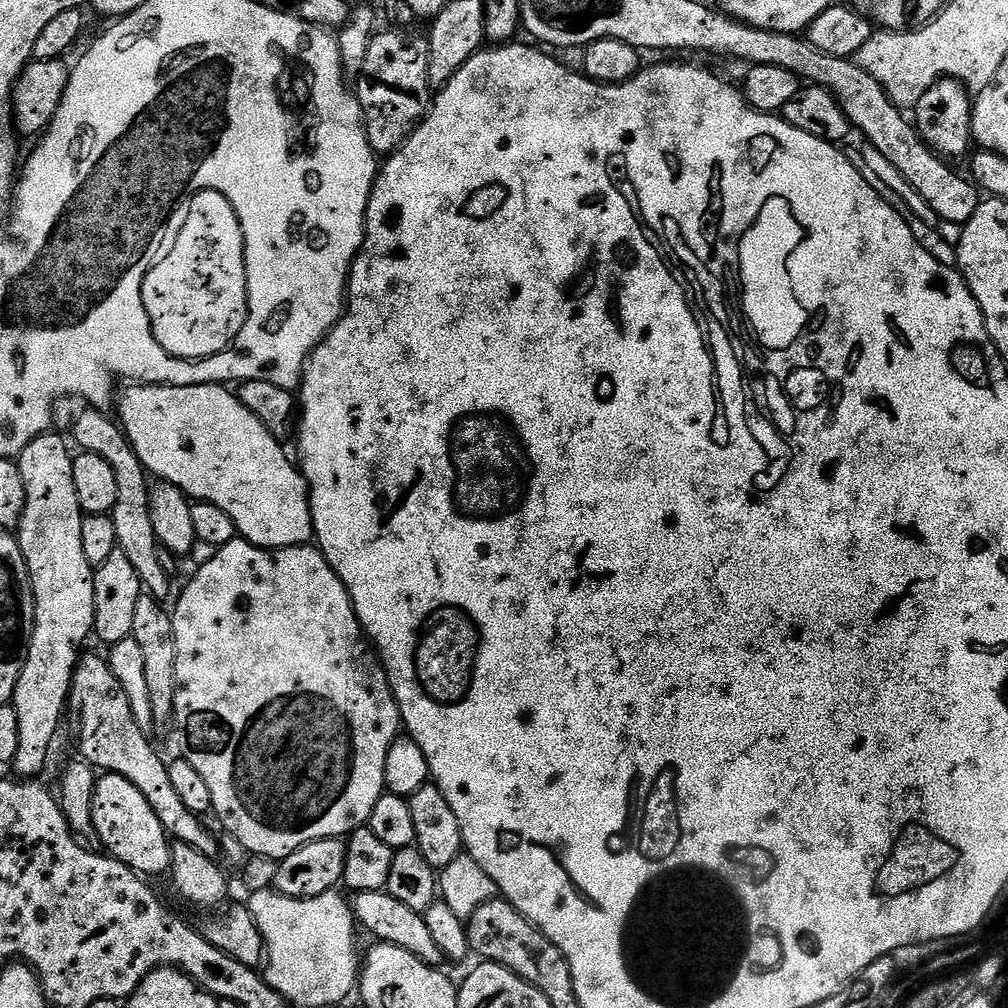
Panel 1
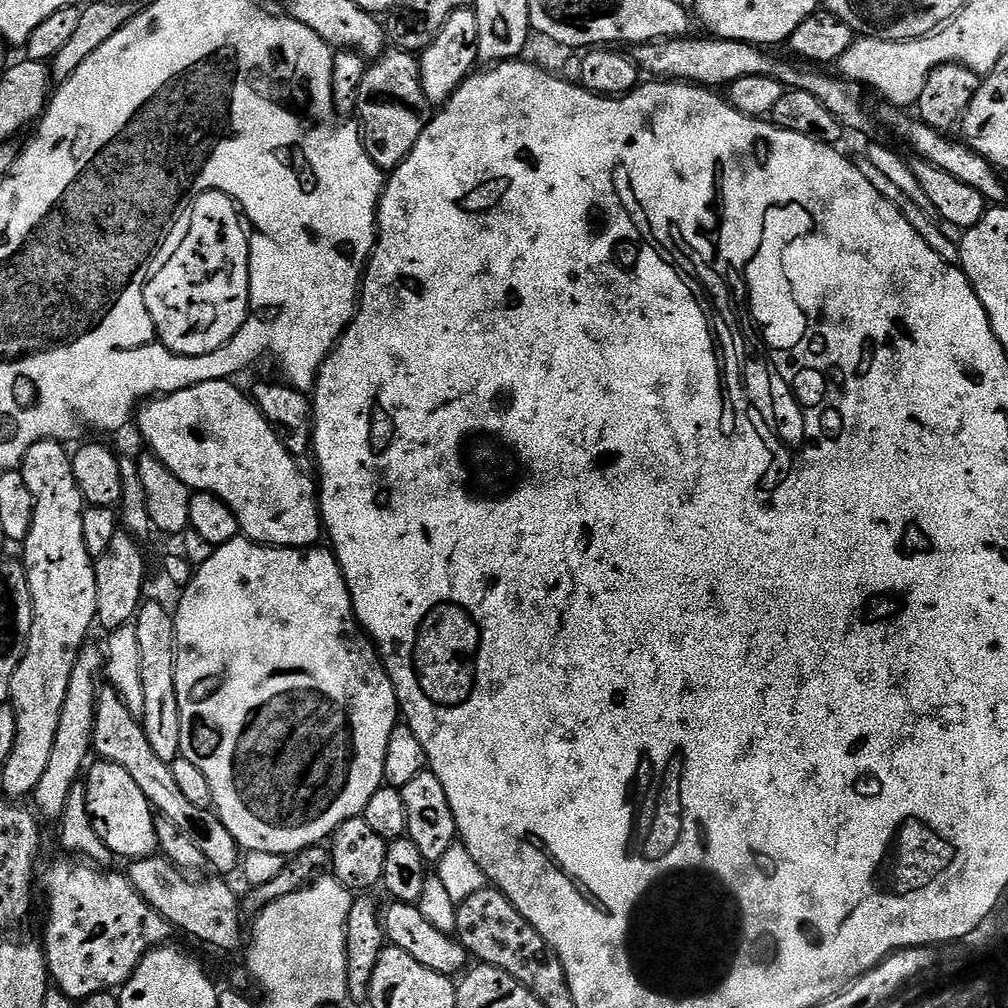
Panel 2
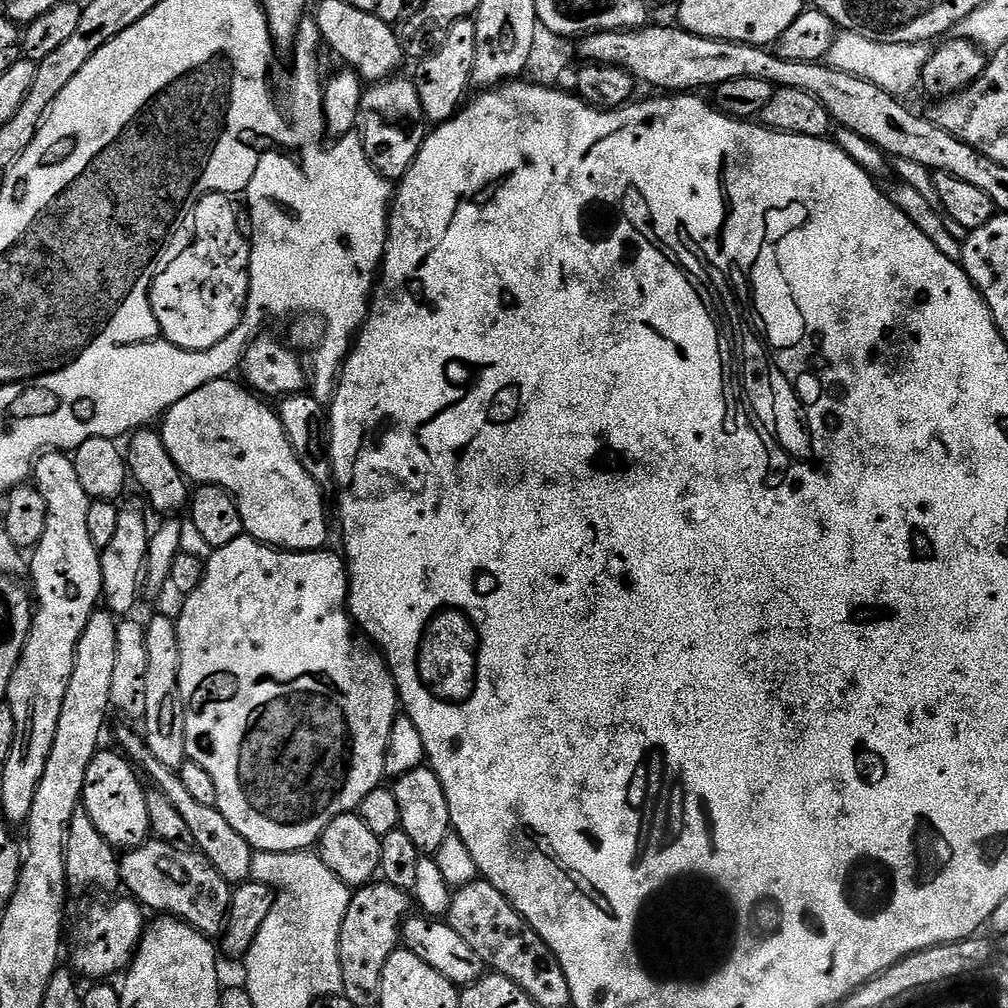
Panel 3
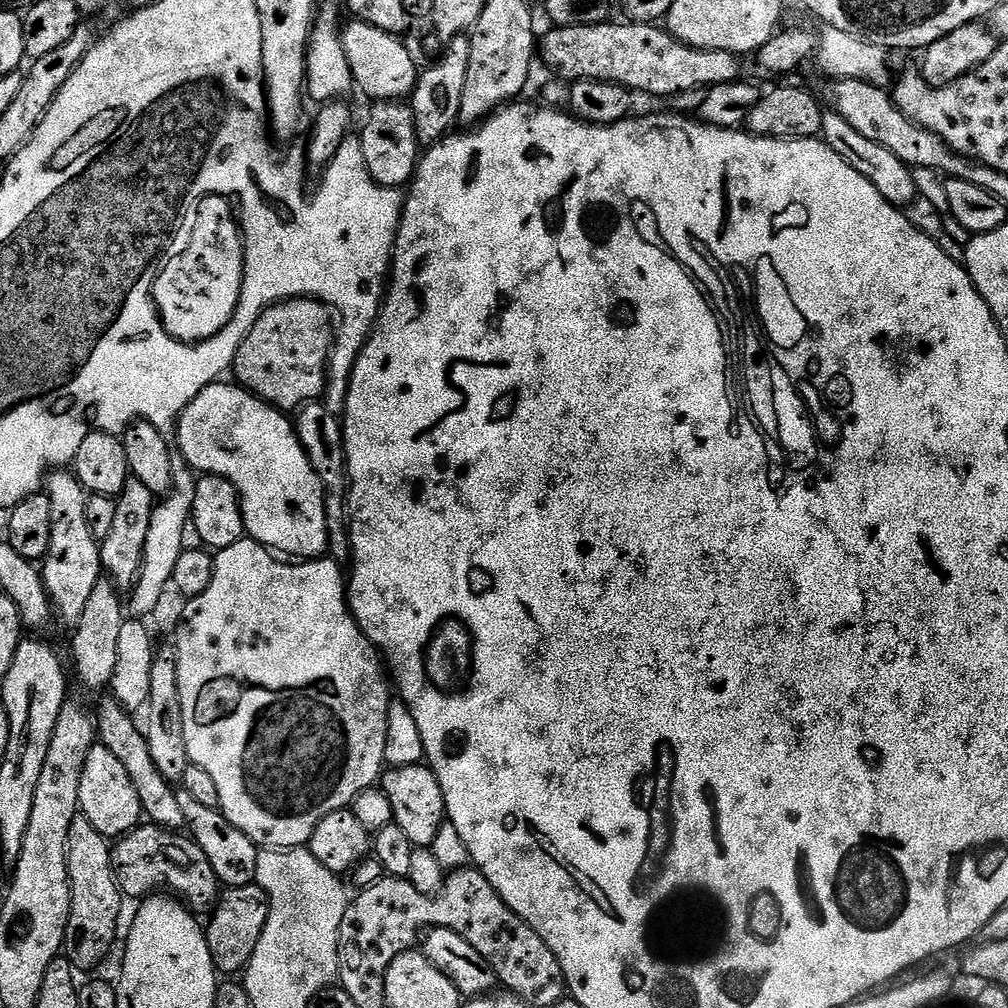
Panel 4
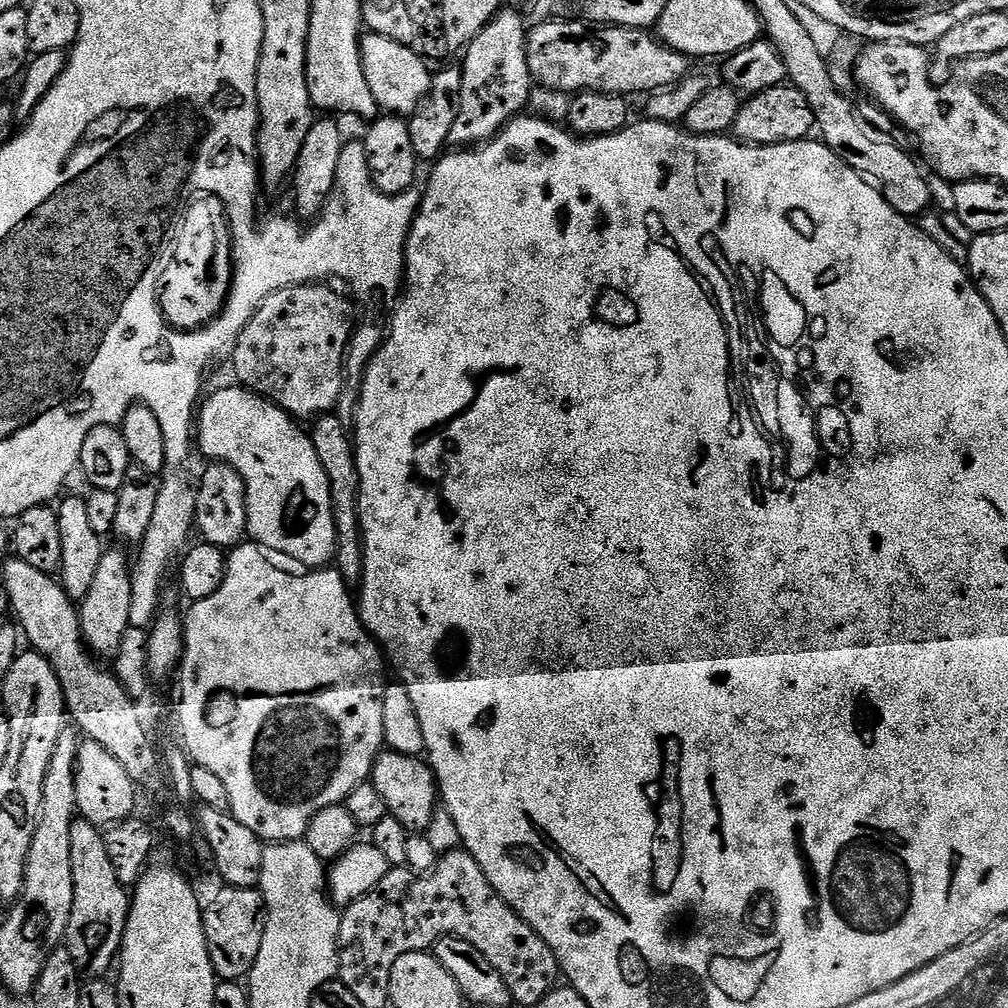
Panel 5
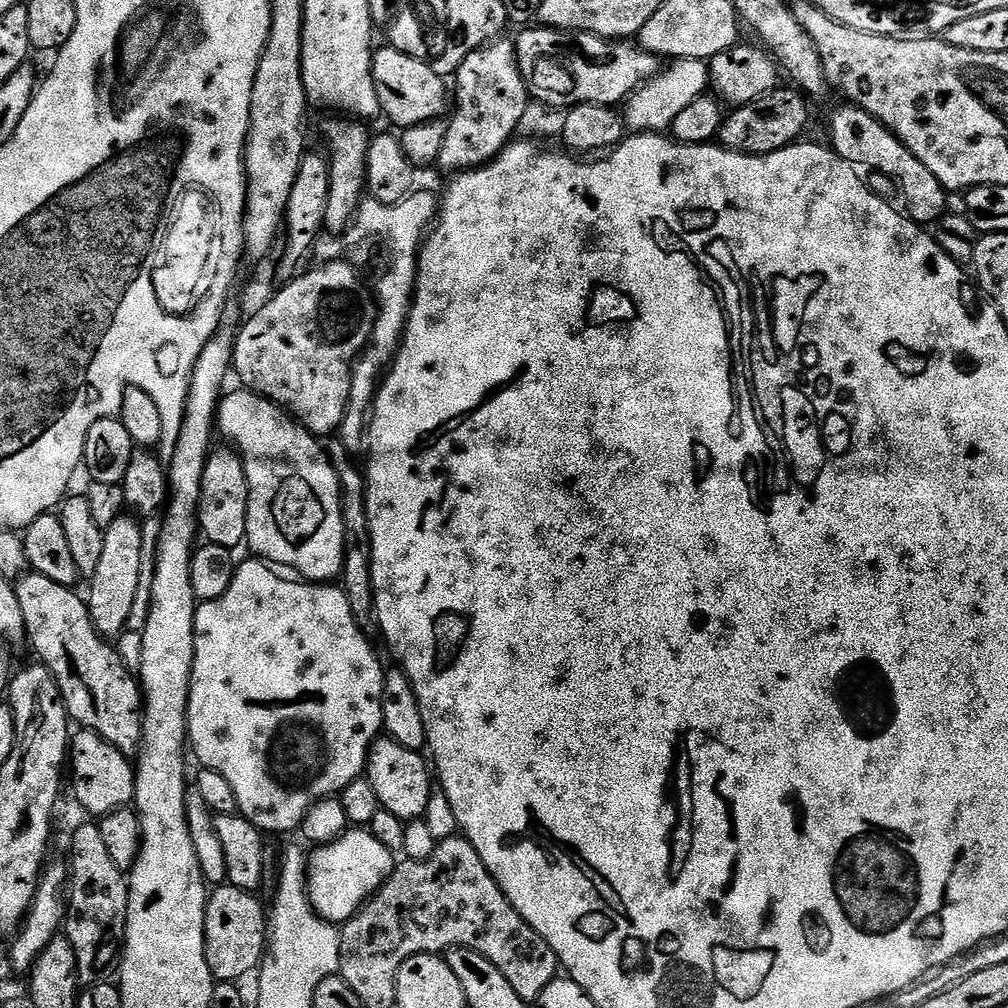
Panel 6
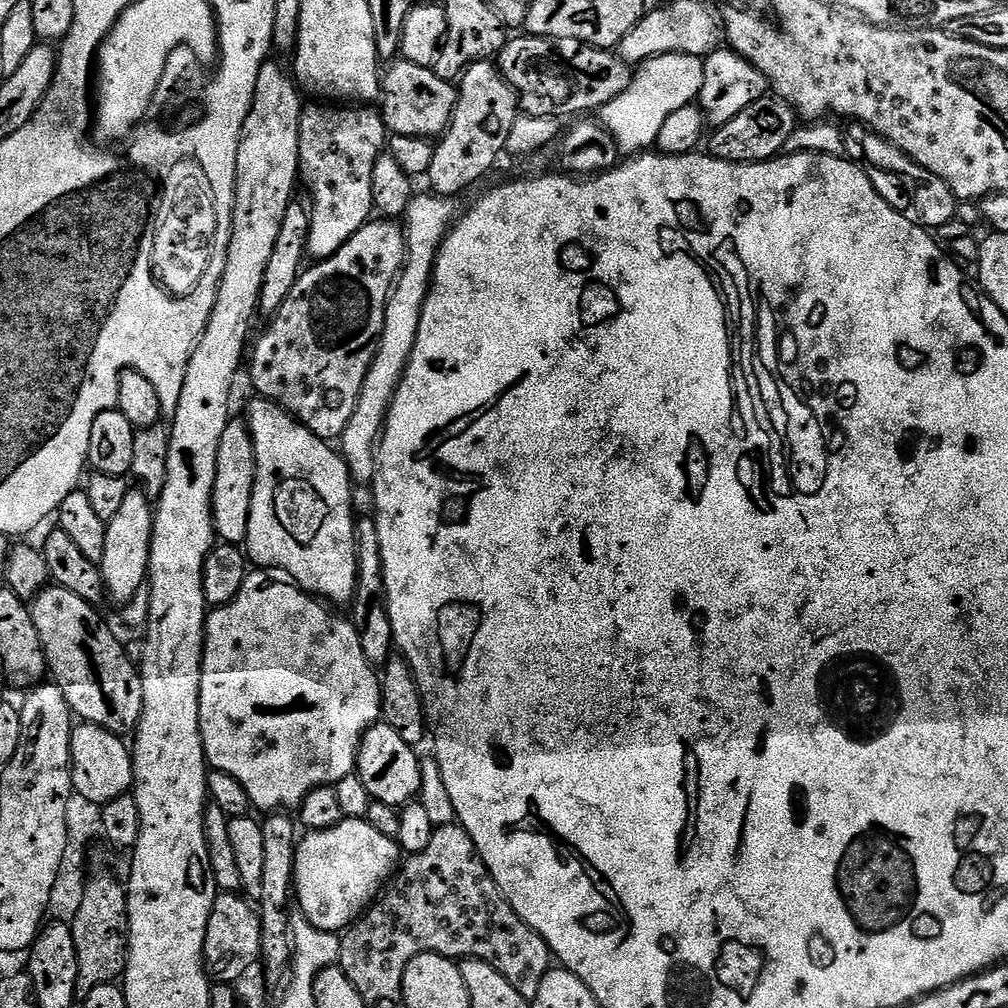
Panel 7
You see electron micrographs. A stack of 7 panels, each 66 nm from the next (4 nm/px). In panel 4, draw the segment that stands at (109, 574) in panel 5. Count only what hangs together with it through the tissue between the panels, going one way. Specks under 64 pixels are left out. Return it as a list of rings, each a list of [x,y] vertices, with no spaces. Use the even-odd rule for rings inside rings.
[[[101,578],[94,586],[94,594],[86,602],[79,620],[75,621],[76,637],[72,640],[72,660],[76,663],[76,676],[80,684],[90,691],[107,689],[114,678],[114,666],[118,662],[118,637],[126,619],[126,608],[120,605],[121,593],[115,584]]]

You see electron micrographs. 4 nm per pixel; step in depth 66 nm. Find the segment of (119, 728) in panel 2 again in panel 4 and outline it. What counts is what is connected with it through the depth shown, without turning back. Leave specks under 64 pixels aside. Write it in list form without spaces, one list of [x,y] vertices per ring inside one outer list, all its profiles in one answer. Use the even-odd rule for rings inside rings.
[[[177,791],[178,806],[182,806],[182,814],[187,831],[198,846],[202,846],[202,854],[210,858],[210,867],[219,878],[224,888],[237,888],[238,886],[250,886],[256,883],[258,874],[258,854],[261,849],[234,822],[230,822],[219,808],[201,806],[194,802],[190,794]]]

